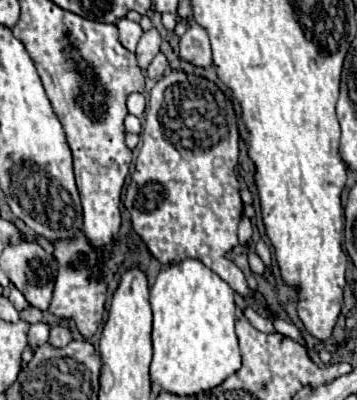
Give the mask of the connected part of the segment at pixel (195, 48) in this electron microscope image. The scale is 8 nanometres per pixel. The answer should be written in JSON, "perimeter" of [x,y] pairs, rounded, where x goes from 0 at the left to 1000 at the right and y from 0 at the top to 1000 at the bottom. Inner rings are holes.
{"perimeter":[[[529,60],[524,80],[501,95],[501,140],[541,165],[585,170],[591,165],[591,120],[585,90],[557,60]]]}

